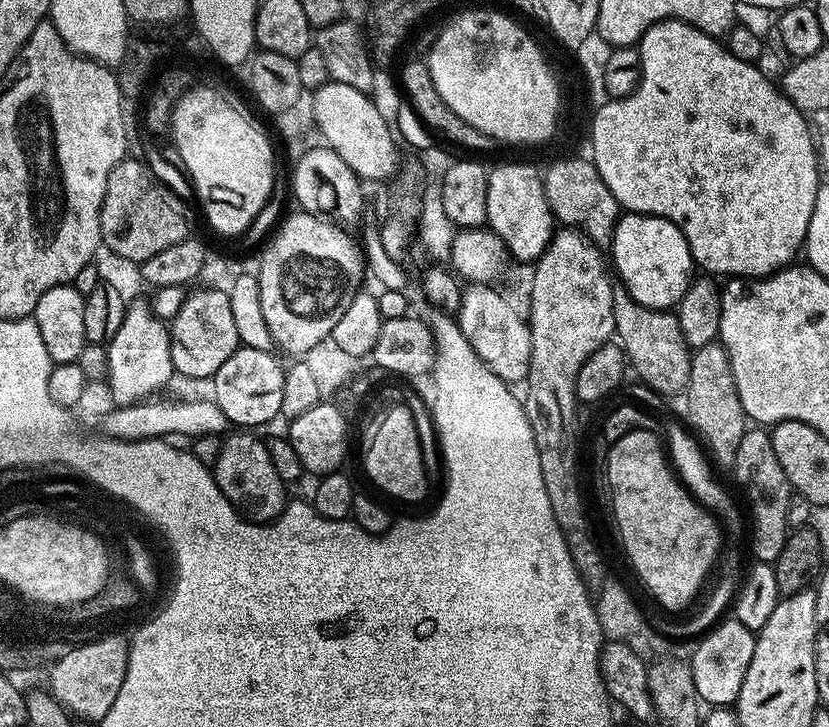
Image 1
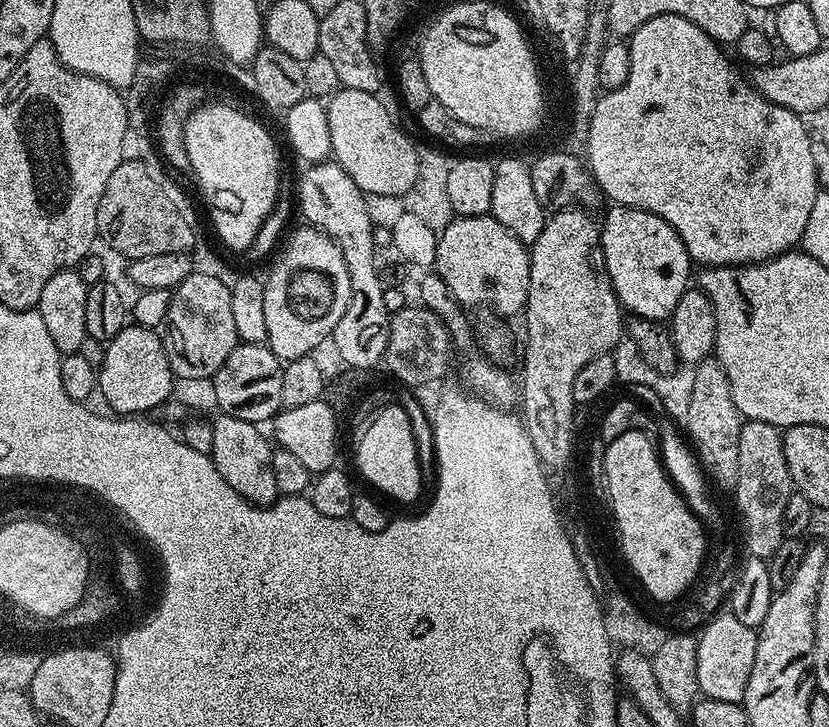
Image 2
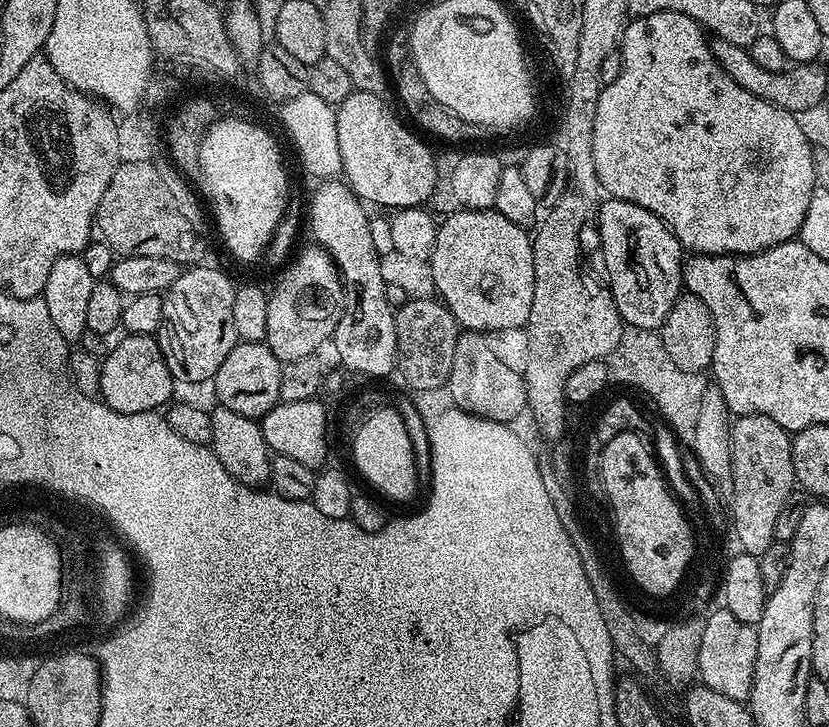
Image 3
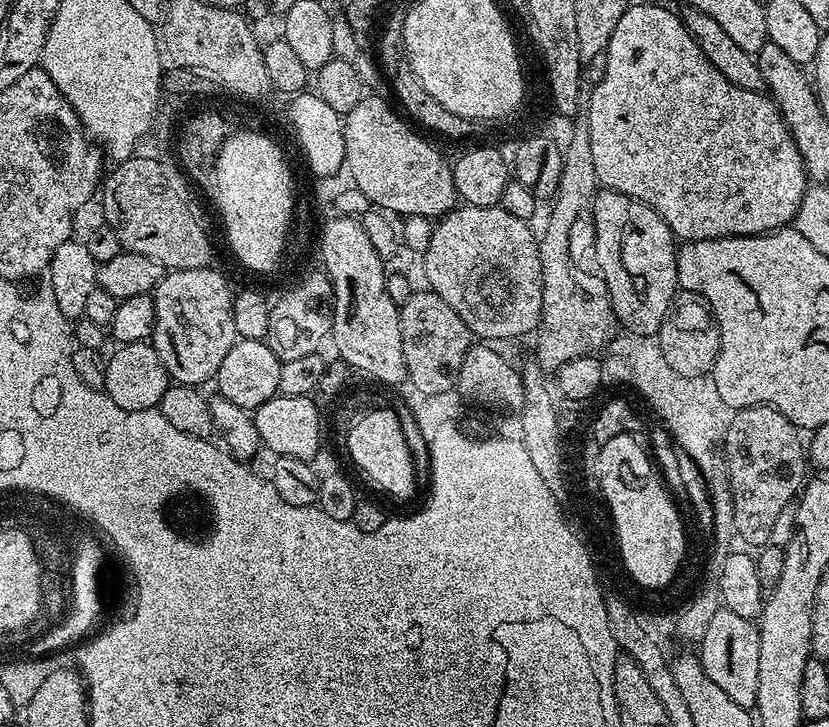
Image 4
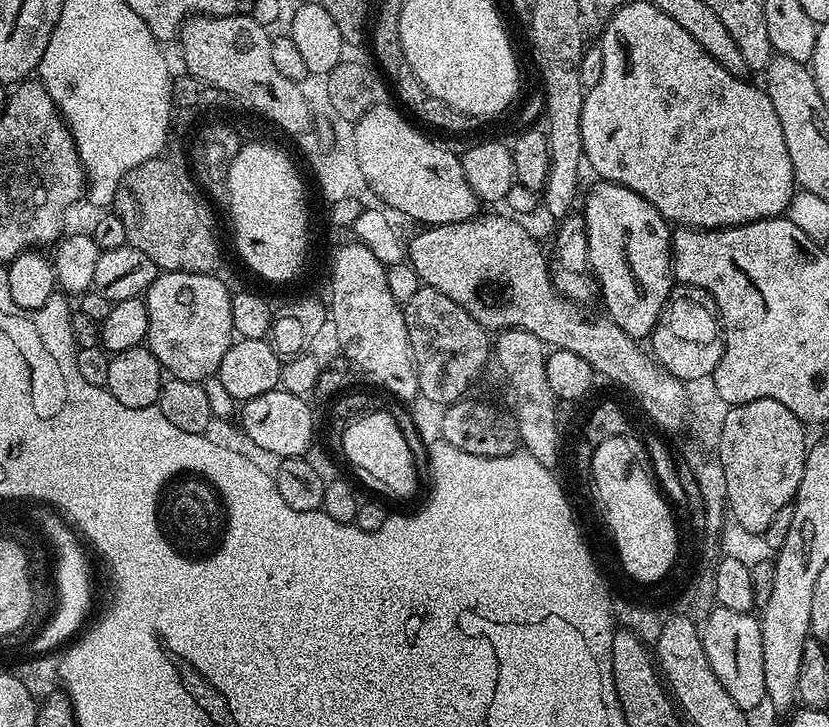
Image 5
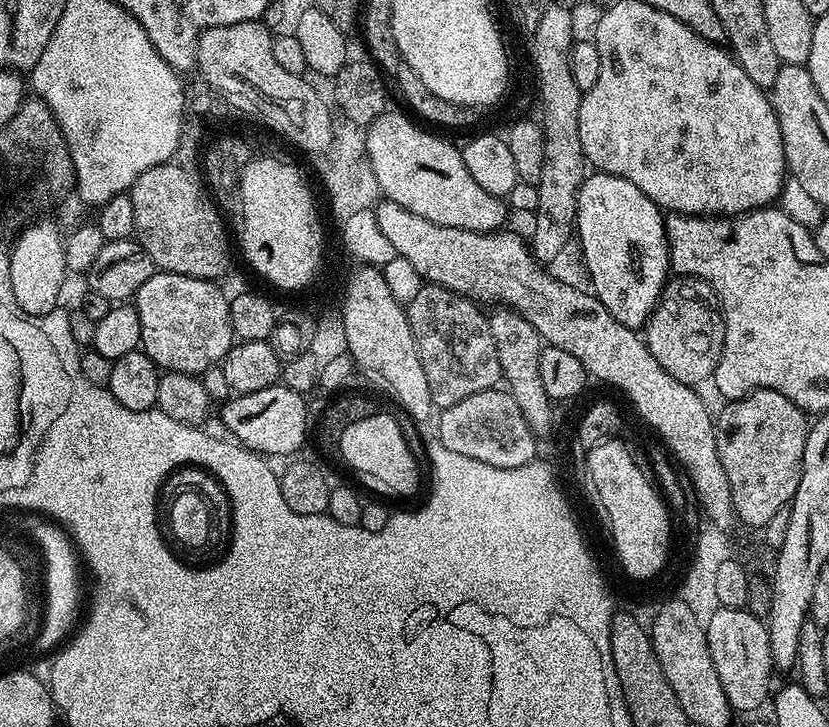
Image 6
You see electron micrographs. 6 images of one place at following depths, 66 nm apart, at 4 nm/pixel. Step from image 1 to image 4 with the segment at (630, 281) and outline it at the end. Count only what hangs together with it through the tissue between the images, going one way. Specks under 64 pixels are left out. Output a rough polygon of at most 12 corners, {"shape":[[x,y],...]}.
{"shape":[[597,191],[595,267],[619,327],[655,337],[678,244],[650,206]]}

